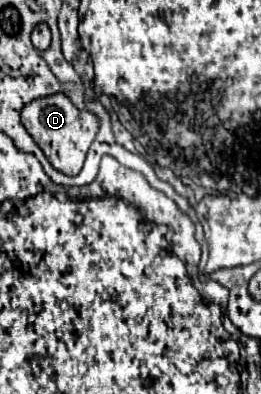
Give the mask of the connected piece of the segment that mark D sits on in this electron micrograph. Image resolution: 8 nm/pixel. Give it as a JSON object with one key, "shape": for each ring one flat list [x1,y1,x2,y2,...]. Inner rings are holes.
{"shape":[[64,93,40,97,40,99,34,99,28,105,24,105,22,123,28,129,28,133,34,137,34,141,40,145,40,149,44,151,44,155,48,157,52,167,62,171,64,175,80,173,88,147,98,133,98,117,86,109,84,111,76,109]]}

